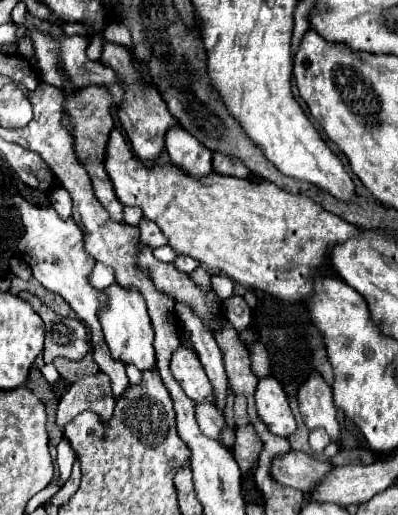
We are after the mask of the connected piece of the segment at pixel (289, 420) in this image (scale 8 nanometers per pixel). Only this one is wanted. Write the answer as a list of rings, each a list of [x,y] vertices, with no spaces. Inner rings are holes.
[[[273,376],[259,378],[257,392],[255,392],[255,406],[259,418],[265,422],[269,432],[283,438],[295,432],[295,418],[289,408],[283,386],[277,382],[277,378]]]

